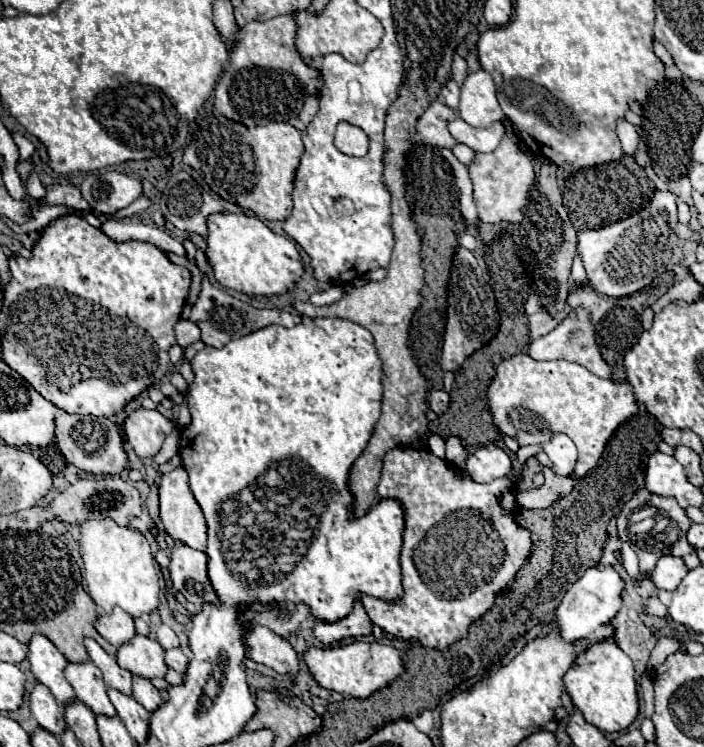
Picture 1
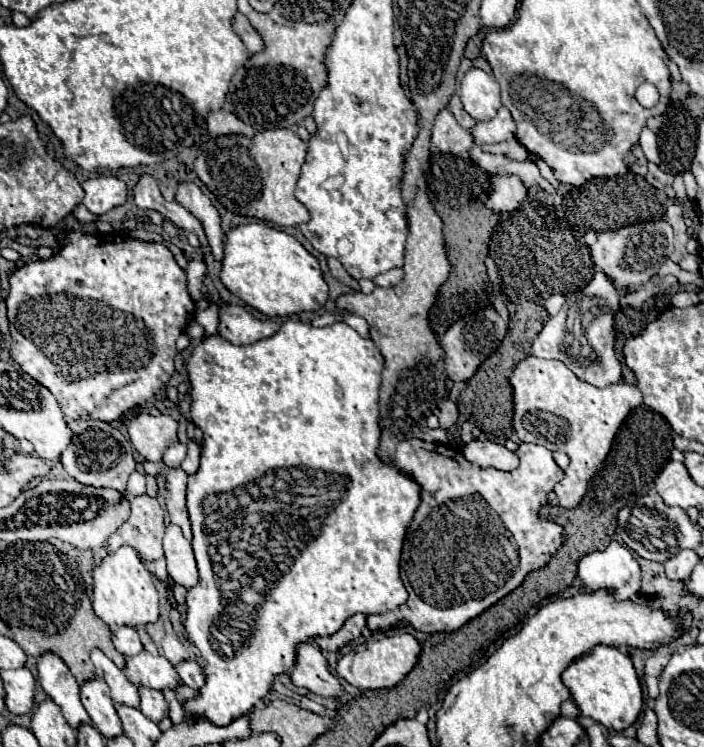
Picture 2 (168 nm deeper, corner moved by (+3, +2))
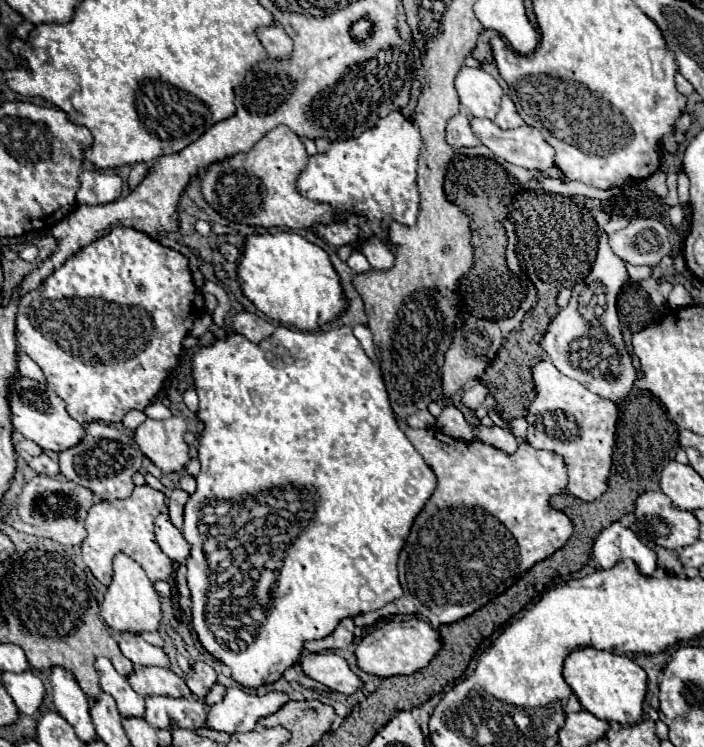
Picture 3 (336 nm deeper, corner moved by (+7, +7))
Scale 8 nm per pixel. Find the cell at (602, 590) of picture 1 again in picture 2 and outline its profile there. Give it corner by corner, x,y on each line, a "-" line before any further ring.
612,541
604,551
594,551
580,559
578,563
578,581
582,583
584,591
596,593
600,589
608,589
616,601
628,601
628,599
638,599
638,589
640,589
640,567
628,547
624,547
618,541

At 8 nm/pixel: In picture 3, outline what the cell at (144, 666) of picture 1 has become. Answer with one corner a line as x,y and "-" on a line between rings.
136,666
128,676
130,686
140,696
172,696
172,698
190,698
192,692
186,682
176,676
170,668
156,666

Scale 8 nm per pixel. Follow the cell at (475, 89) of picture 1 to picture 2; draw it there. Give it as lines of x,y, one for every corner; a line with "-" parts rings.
476,67
464,75
460,83
460,99
466,113
476,121
490,121
502,107
500,87
496,79

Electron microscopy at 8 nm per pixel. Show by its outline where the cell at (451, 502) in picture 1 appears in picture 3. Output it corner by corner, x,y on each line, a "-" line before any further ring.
406,428
404,432
406,438
412,442
412,446
422,454
426,464
438,476
438,488
424,506
424,510
414,520
412,532
400,554
398,568
400,568
400,582
404,588
404,596
382,606
380,610
356,616
354,624
360,628
372,626
380,618
394,614
426,616
434,628
438,628
440,624
458,622
468,614
486,606
492,598
506,592
510,586
514,586
516,578
526,574
536,562
560,550
574,532
572,520
564,512
554,510
550,506
550,496
560,494
568,484
568,472
558,454
536,450
530,444
520,444
514,454
506,454
482,442
452,440
450,436
446,436
444,432
440,434
434,428
432,428
432,438
428,428
422,430

